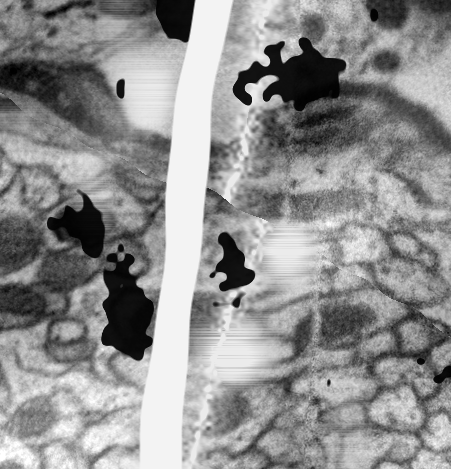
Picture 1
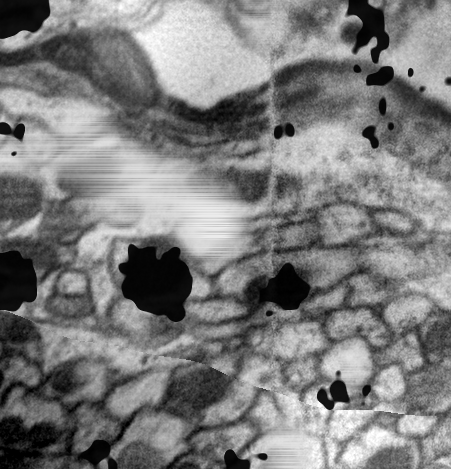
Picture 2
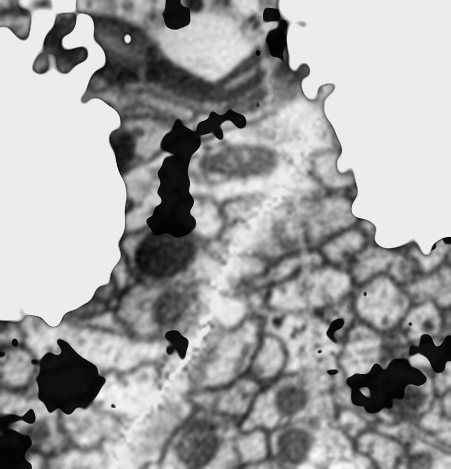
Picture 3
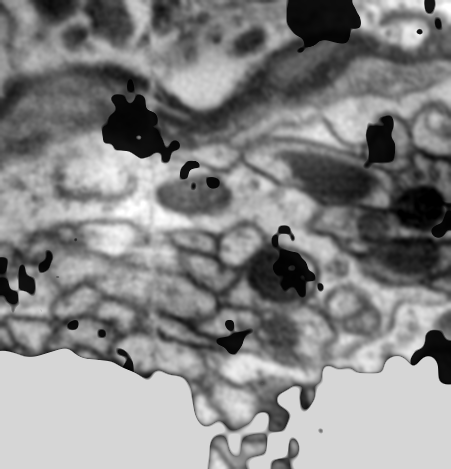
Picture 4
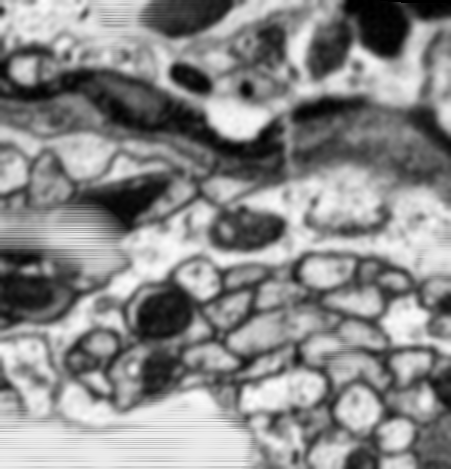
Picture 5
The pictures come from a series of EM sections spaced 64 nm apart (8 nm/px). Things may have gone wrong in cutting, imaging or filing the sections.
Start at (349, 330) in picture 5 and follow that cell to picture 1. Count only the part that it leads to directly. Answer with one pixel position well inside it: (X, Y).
(415, 336)

